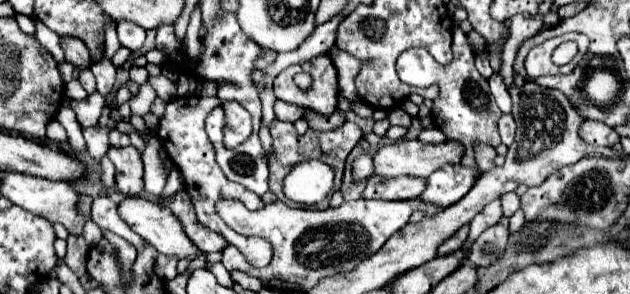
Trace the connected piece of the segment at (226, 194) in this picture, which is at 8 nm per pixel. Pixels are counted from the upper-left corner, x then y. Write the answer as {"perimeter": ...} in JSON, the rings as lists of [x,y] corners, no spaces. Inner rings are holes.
{"perimeter":[[[185,96],[185,98],[173,98],[171,102],[167,102],[165,114],[159,122],[159,138],[163,142],[163,148],[167,150],[169,158],[173,160],[173,164],[183,172],[183,180],[185,180],[185,192],[191,196],[195,214],[199,218],[199,222],[203,222],[207,228],[223,234],[233,246],[237,246],[241,250],[241,254],[247,258],[249,264],[253,264],[255,268],[263,268],[271,262],[271,246],[267,242],[259,242],[259,238],[247,238],[247,236],[239,236],[233,231],[217,214],[215,214],[215,202],[219,198],[233,198],[233,200],[241,200],[249,210],[259,210],[263,208],[263,202],[257,194],[243,190],[243,186],[229,182],[225,178],[225,174],[219,170],[219,164],[215,162],[215,150],[213,144],[207,138],[205,132],[205,118],[207,114],[221,104],[217,98],[205,98],[205,96]],[[169,142],[173,144],[173,150],[169,150]]]}

